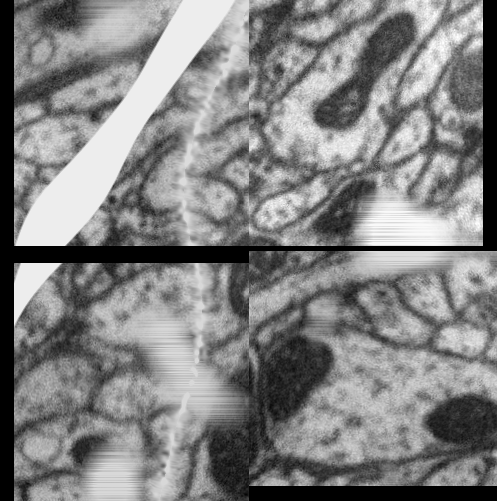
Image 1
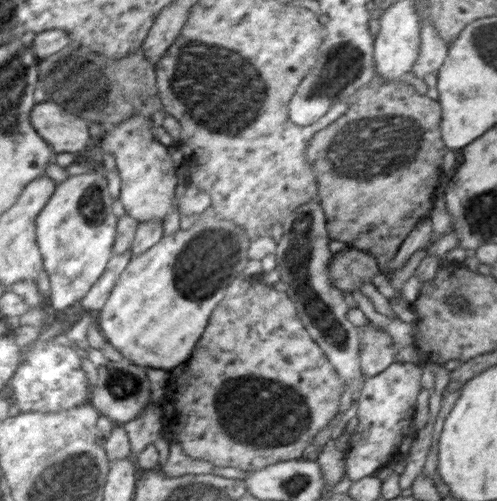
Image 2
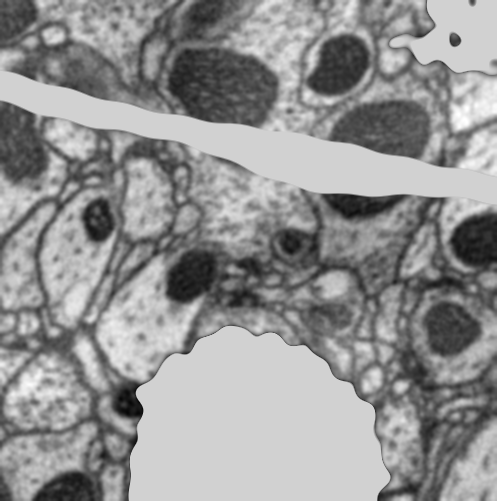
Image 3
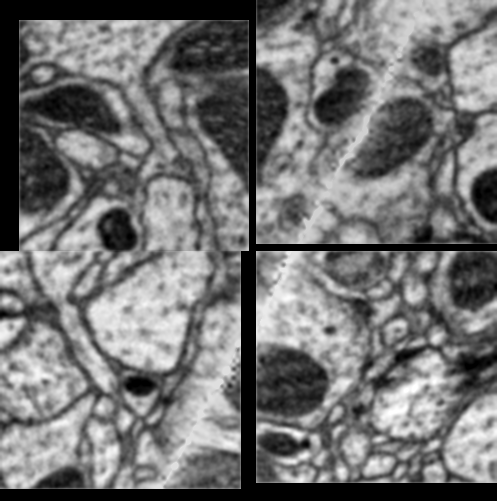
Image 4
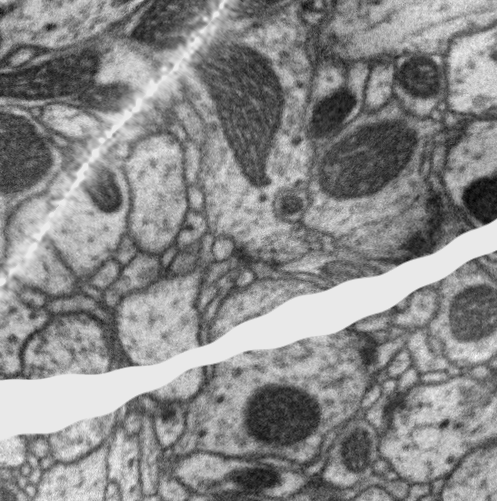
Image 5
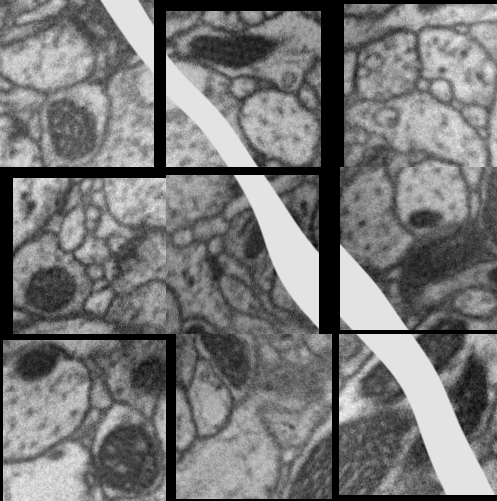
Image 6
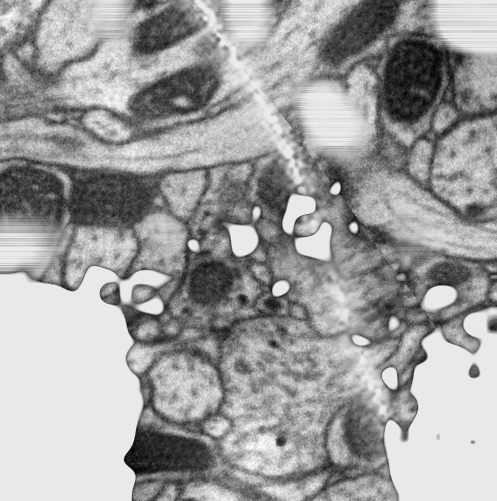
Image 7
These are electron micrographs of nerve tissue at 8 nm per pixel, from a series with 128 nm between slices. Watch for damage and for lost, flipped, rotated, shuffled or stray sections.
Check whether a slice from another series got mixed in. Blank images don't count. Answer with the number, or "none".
1

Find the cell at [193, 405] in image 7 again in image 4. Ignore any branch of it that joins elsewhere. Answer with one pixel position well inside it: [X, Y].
[142, 321]

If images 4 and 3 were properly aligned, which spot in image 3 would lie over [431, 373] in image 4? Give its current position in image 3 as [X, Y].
[414, 427]

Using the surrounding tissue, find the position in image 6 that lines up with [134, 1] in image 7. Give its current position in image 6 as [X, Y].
[493, 443]

